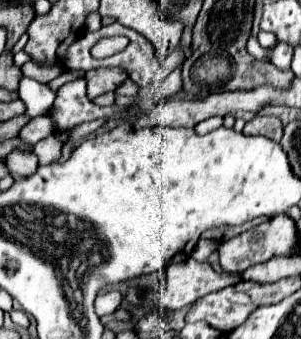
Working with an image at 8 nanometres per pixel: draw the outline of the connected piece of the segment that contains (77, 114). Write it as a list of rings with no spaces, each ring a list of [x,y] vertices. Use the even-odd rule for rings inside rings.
[[[75,79],[75,81],[63,85],[57,91],[57,99],[53,103],[51,119],[55,121],[59,131],[71,129],[71,127],[75,127],[79,123],[93,121],[93,119],[99,119],[99,117],[113,117],[115,115],[115,119],[121,119],[121,117],[127,119],[127,117],[137,115],[137,111],[139,111],[135,107],[135,109],[119,115],[119,111],[123,111],[119,107],[97,107],[87,99],[85,89],[87,89],[85,79]]]

